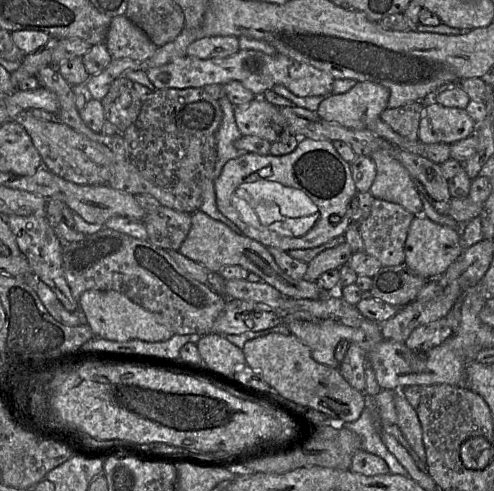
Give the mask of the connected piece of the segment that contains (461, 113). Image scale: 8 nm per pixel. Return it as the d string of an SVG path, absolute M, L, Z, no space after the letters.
M434 100L425 101L418 141L423 144L453 144L475 133L477 123L462 108L445 107Z

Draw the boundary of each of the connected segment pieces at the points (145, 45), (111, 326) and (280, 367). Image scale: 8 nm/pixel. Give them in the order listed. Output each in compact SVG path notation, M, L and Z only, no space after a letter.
M126 16L112 19L105 45L113 59L129 58L138 62L148 60L157 50L149 37Z
M87 290L78 300L78 308L84 313L86 324L95 337L123 342L138 339L161 342L170 339L175 332L159 314L151 312L117 291Z
M270 333L247 341L242 348L246 365L262 379L283 399L301 409L314 409L329 417L344 423L354 422L359 419L367 406L364 392L353 388L340 373L339 369L316 362L309 348L294 335Z

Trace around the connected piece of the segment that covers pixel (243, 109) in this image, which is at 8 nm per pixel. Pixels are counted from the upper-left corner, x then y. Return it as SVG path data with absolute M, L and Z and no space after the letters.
M262 97L234 107L234 118L243 136L258 136L270 143L293 136L280 107Z

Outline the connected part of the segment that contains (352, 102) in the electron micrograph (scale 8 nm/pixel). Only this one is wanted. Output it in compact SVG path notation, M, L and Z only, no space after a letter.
M358 82L353 88L343 94L330 94L318 106L316 112L327 122L338 124L354 130L369 129L369 125L380 118L388 107L390 92L379 84Z

